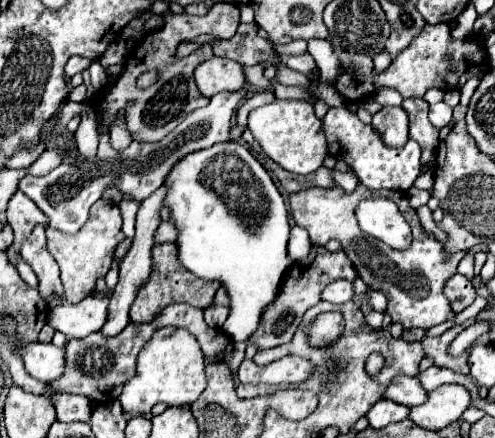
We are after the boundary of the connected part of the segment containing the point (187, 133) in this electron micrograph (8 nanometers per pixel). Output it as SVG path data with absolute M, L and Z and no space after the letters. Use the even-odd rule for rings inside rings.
M243 88L241 92L223 92L211 98L211 102L205 108L197 108L195 112L191 112L171 134L167 134L163 140L159 142L131 142L129 148L125 148L123 152L117 152L111 144L109 144L109 134L107 128L103 126L99 130L99 152L95 158L85 160L85 158L77 158L77 160L65 160L63 164L59 164L55 170L51 170L45 176L25 176L25 180L21 180L19 190L29 196L43 214L49 216L49 226L61 230L61 232L77 232L87 216L89 216L89 208L91 204L95 204L103 190L107 188L117 188L123 194L131 194L137 202L145 200L145 196L149 196L151 192L155 192L165 178L169 176L169 172L173 170L173 166L185 158L191 152L203 150L203 148L211 148L217 142L225 142L229 138L229 128L231 128L231 116L237 108L237 104L243 100L247 88Z

